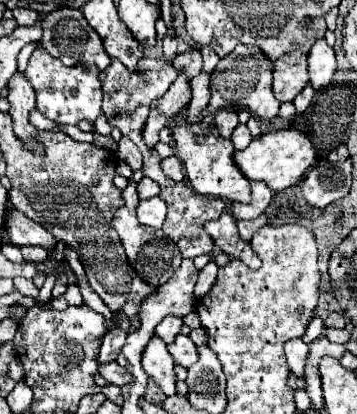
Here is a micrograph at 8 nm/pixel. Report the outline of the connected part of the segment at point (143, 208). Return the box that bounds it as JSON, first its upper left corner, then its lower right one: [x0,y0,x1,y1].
[138,195,166,229]

